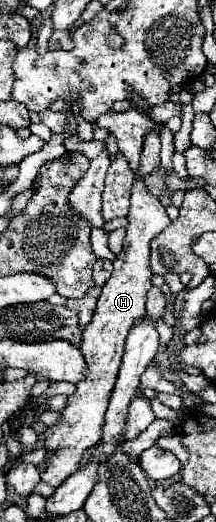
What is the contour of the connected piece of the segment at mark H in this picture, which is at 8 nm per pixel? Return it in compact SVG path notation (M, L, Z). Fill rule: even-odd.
M150 133L144 141L144 151L140 159L140 169L136 171L136 183L132 187L132 205L128 213L128 227L126 227L126 241L122 253L114 261L112 277L106 281L102 295L98 297L94 315L88 323L88 327L82 331L82 343L80 351L86 361L86 377L76 385L74 395L68 397L68 405L60 411L60 423L46 427L44 431L44 449L48 455L48 467L42 473L42 481L34 487L32 493L38 493L42 497L52 497L56 487L70 477L82 459L82 453L90 447L94 447L100 441L102 425L104 425L104 413L108 407L108 399L112 393L112 387L116 383L116 375L120 369L120 361L124 355L124 343L128 337L128 331L134 323L142 319L146 313L146 293L152 287L150 277L150 241L162 233L170 225L170 217L166 215L166 209L154 197L148 187L144 185L142 177L146 177L158 163L160 163L160 137L156 133Z

